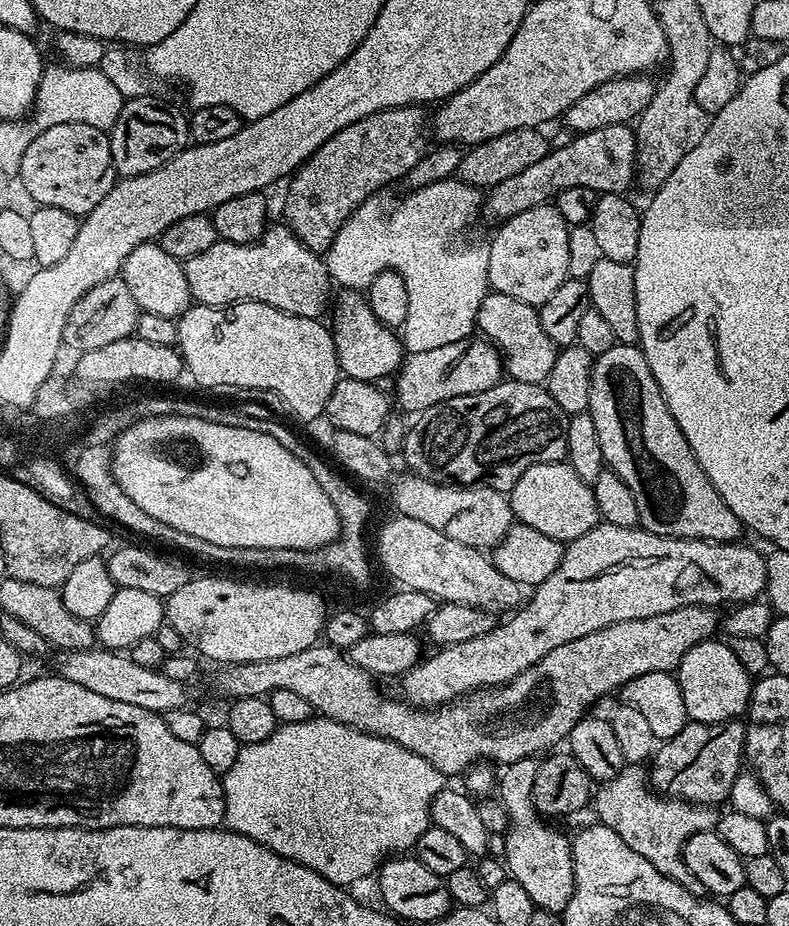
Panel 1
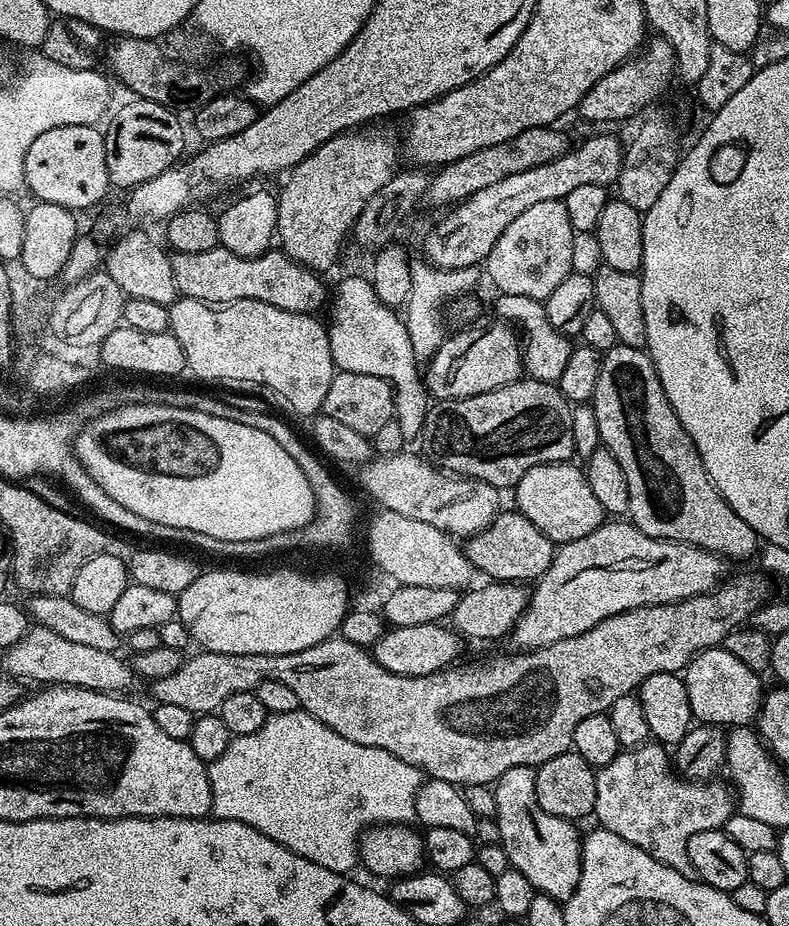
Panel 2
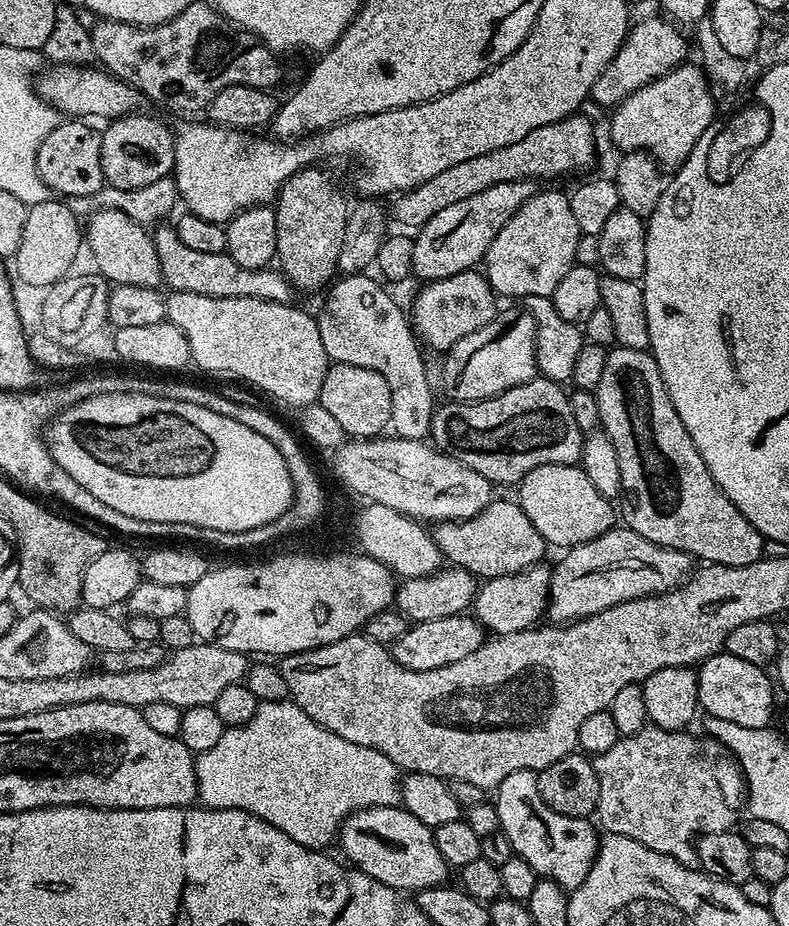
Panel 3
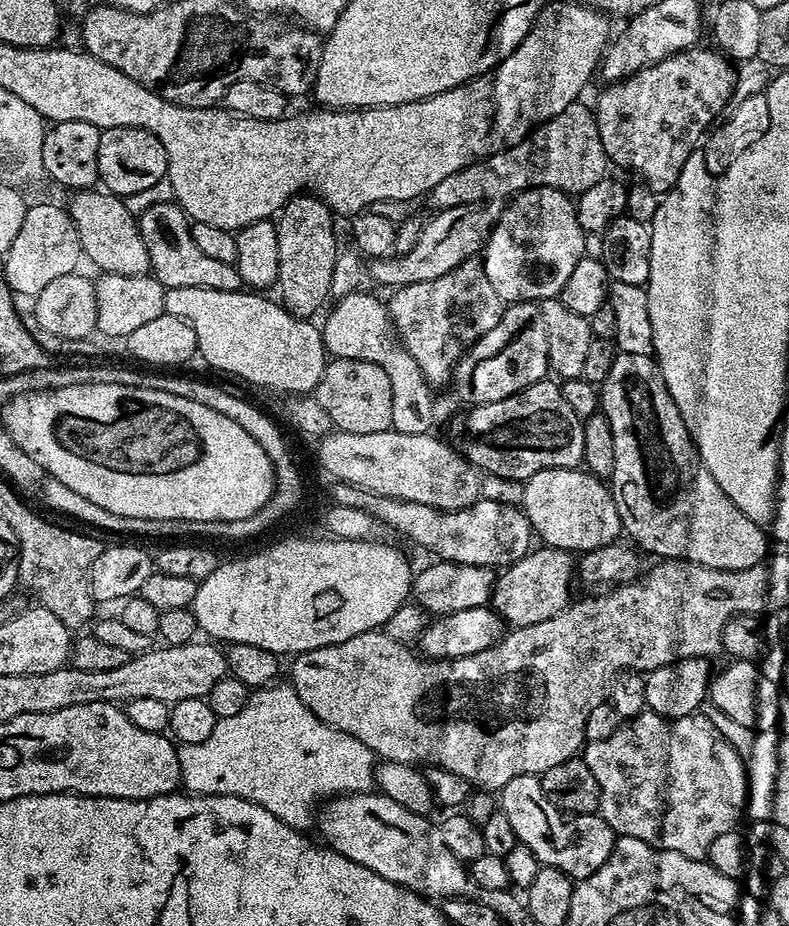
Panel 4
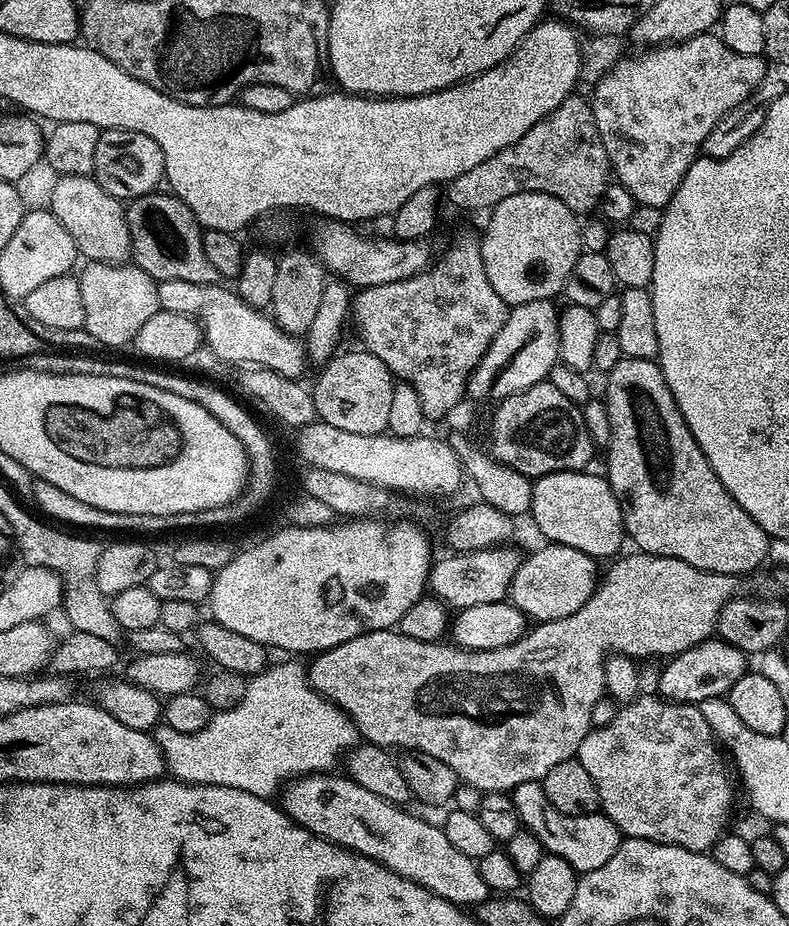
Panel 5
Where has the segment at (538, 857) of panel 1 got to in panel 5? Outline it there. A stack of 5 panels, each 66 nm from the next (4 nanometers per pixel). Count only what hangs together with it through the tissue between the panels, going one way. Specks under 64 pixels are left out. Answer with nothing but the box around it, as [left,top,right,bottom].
[510,781,622,874]

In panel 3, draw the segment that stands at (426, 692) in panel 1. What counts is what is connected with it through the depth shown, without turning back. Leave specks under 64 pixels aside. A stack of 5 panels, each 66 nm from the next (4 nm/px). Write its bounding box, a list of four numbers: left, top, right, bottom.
[546,526,694,625]

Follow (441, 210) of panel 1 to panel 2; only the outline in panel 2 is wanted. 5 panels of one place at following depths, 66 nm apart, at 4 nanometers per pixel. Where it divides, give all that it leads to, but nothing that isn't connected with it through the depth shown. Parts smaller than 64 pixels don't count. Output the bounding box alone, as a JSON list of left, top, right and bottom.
[406,262,476,362]

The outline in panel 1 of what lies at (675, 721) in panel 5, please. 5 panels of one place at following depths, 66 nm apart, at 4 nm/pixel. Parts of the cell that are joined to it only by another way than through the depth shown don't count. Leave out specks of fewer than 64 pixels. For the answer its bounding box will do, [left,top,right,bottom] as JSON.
[595,763,718,893]

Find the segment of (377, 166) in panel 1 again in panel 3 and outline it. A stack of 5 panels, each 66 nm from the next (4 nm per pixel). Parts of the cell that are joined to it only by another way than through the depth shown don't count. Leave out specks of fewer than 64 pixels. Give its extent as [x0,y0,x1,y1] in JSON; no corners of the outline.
[274,166,350,293]

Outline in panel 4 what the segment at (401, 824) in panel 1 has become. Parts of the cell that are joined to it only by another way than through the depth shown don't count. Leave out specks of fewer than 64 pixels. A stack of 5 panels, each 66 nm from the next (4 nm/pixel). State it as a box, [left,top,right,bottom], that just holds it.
[177,682,378,830]

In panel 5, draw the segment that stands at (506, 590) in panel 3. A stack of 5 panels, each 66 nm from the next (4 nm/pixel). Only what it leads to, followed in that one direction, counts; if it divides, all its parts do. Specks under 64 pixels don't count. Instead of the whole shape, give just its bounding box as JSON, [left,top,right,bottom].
[510,542,598,622]

